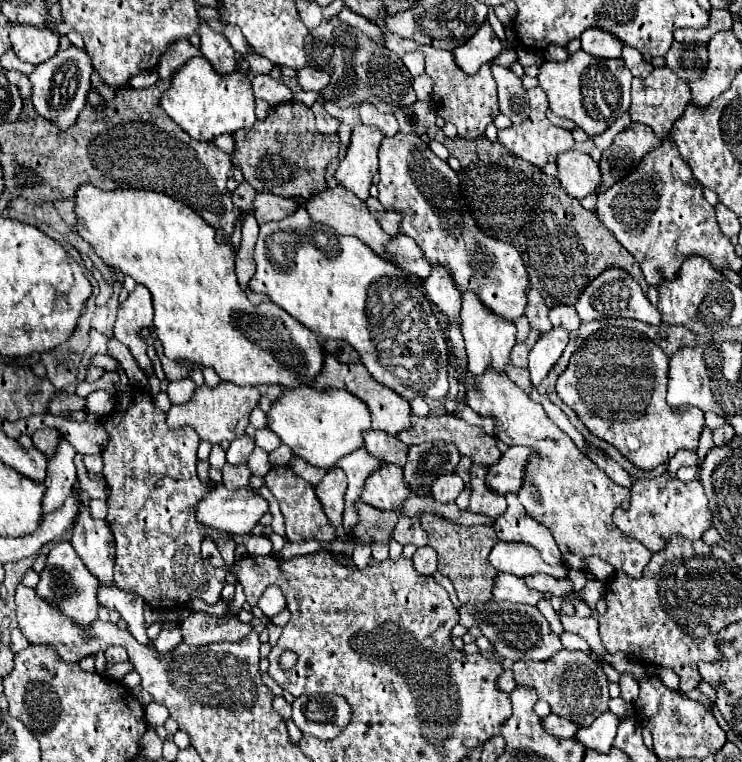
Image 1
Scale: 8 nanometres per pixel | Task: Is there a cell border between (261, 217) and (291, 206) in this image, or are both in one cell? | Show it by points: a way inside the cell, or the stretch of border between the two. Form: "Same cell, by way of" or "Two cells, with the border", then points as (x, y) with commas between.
Same cell, by way of (280, 213)

